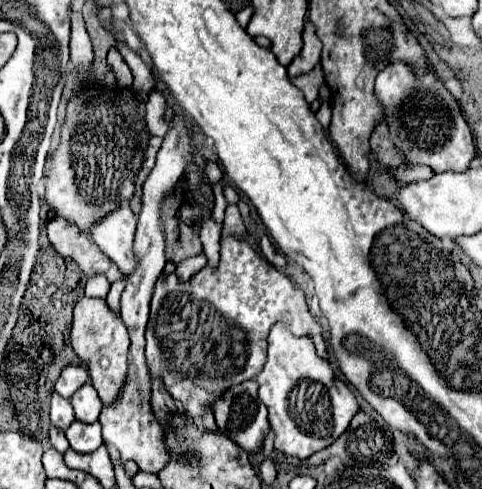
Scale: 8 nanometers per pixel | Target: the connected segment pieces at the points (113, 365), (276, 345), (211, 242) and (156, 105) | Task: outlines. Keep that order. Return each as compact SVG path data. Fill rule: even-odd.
M83 297L75 303L73 309L73 327L71 327L71 345L77 357L87 365L93 387L99 393L99 399L107 405L117 399L119 389L123 387L127 375L127 351L129 335L123 319L109 309L105 299Z
M279 321L271 327L267 343L267 363L255 381L259 383L259 399L269 409L269 423L275 431L275 449L299 459L307 459L335 443L345 433L351 419L359 413L359 403L349 387L345 387L345 395L333 387L335 373L331 365L317 355L309 337L295 337L285 321ZM299 385L301 405L289 401L289 395Z
M207 215L203 219L203 227L199 229L199 239L203 243L203 253L209 259L209 267L215 267L219 263L219 239L221 239L221 223L213 221L213 215Z
M151 91L149 93L149 101L147 101L147 129L151 135L159 135L159 133L167 133L171 129L171 121L165 119L165 109L167 109L167 101L163 97L161 91Z

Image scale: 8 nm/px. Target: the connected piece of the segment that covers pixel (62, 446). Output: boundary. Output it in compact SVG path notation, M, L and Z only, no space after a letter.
M51 427L51 431L49 431L49 441L51 441L51 445L53 445L59 453L65 453L65 451L69 449L69 443L67 443L65 433L63 433L61 429L57 429L57 427Z

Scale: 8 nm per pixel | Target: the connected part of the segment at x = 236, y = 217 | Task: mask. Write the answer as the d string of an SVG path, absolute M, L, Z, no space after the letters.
M227 205L225 221L223 221L223 235L241 235L243 231L245 231L245 225L241 221L237 205Z

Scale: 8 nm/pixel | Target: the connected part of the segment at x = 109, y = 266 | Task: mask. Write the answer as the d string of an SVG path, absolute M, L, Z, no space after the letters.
M55 217L53 221L49 221L47 237L53 243L55 251L59 251L65 257L73 255L73 259L79 263L87 277L103 273L111 283L123 277L119 267L115 267L115 263L111 263L111 259L107 259L107 255L103 255L85 233L81 233L75 225L67 223L65 219Z

